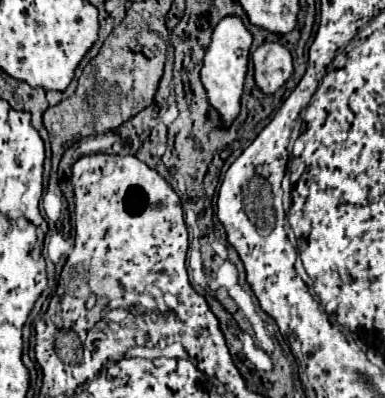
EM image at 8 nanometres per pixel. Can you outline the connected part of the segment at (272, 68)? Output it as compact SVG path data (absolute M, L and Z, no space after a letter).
M264 42L252 54L254 78L264 94L274 94L292 74L292 54L280 42Z

